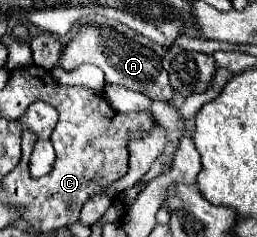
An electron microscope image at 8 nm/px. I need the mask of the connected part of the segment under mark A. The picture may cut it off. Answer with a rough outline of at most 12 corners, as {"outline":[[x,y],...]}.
{"outline":[[83,26],[59,68],[95,64],[107,84],[153,100],[177,92],[153,50]]}

